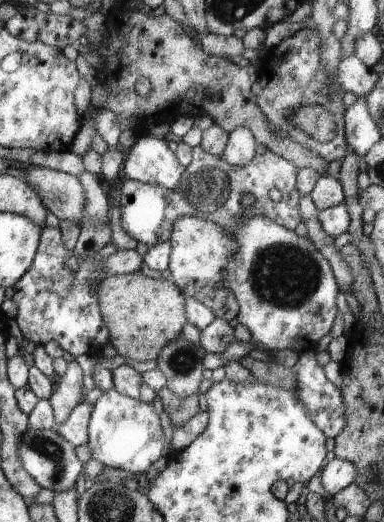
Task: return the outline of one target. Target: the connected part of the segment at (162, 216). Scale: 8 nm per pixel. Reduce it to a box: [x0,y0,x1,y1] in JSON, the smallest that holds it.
[119,146,301,247]

